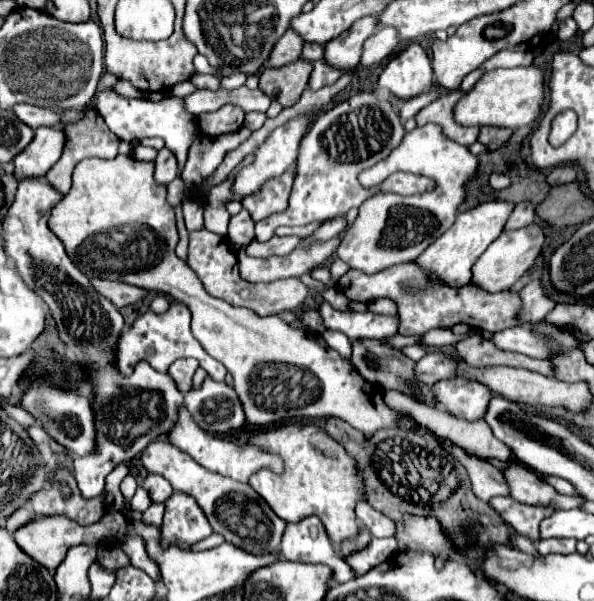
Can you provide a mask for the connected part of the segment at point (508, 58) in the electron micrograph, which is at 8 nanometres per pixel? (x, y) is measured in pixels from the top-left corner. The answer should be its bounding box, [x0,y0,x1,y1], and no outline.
[481,50,533,74]

